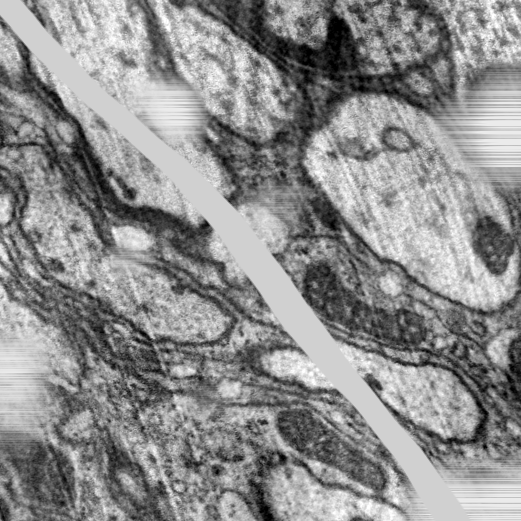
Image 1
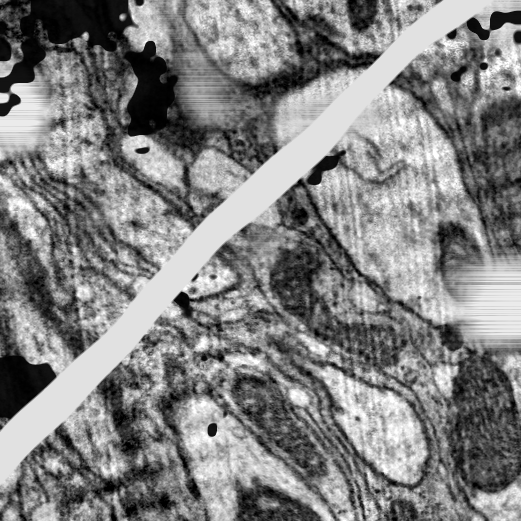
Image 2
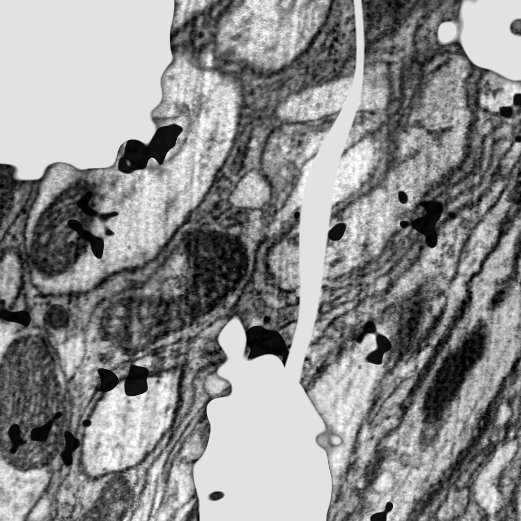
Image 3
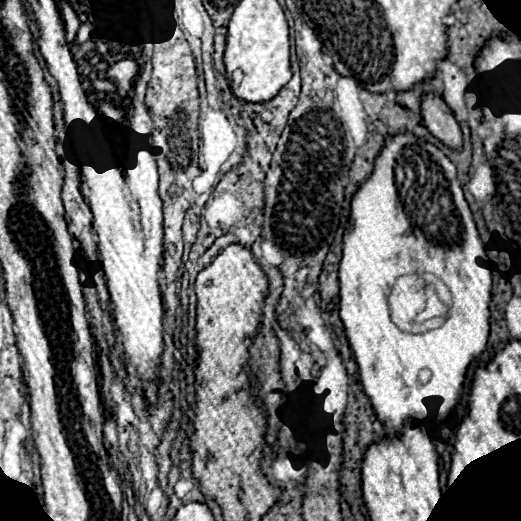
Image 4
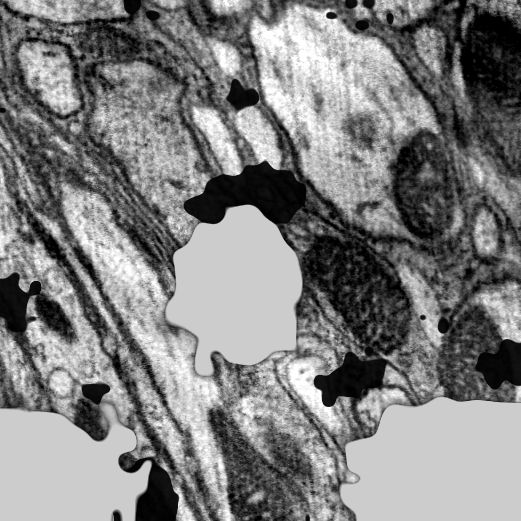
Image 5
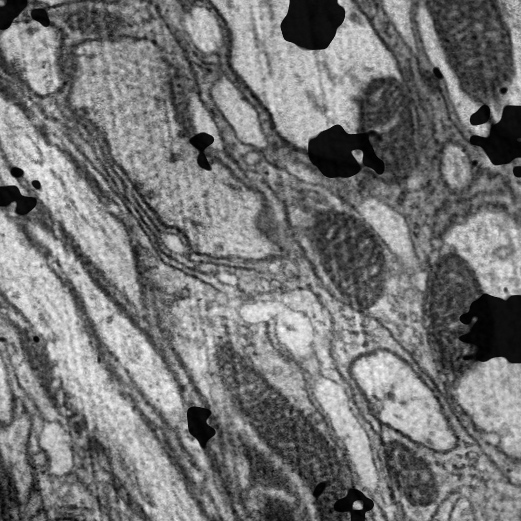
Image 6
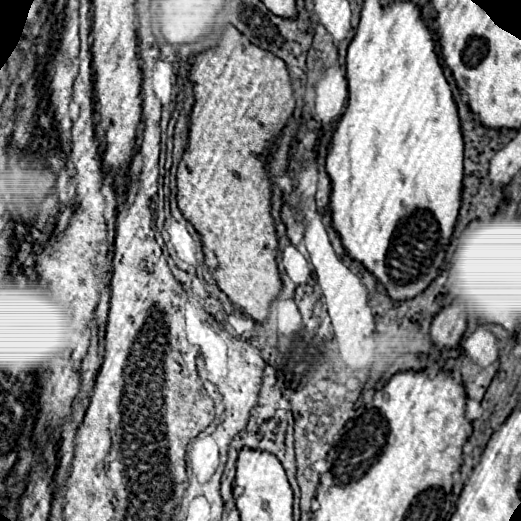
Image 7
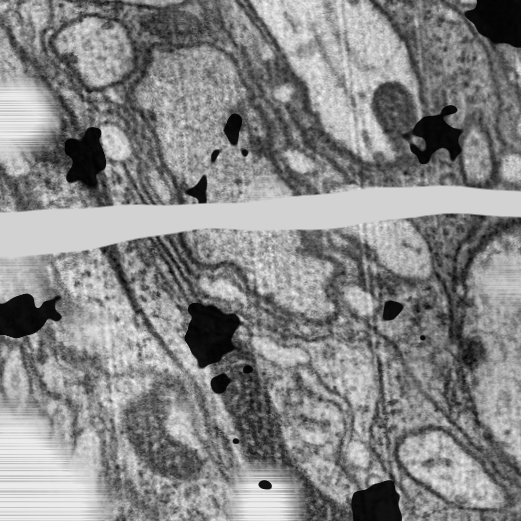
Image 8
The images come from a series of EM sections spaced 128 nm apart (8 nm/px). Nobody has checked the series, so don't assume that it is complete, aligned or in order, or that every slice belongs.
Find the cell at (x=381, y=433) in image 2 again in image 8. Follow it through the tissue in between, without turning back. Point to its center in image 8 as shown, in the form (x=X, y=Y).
(x=432, y=455)

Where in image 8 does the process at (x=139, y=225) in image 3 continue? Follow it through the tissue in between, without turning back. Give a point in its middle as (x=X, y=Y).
(x=358, y=78)

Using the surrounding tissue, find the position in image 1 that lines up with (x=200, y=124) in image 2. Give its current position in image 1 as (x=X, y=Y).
(x=218, y=172)

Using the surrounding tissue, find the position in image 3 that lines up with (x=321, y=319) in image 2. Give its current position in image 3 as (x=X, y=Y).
(x=209, y=305)

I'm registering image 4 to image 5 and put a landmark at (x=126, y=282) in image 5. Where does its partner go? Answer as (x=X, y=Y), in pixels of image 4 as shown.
(x=141, y=327)

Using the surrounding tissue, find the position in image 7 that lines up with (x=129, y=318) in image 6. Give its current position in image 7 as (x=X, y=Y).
(x=90, y=264)

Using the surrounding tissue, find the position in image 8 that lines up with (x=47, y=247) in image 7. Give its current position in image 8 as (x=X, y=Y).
(x=103, y=376)

